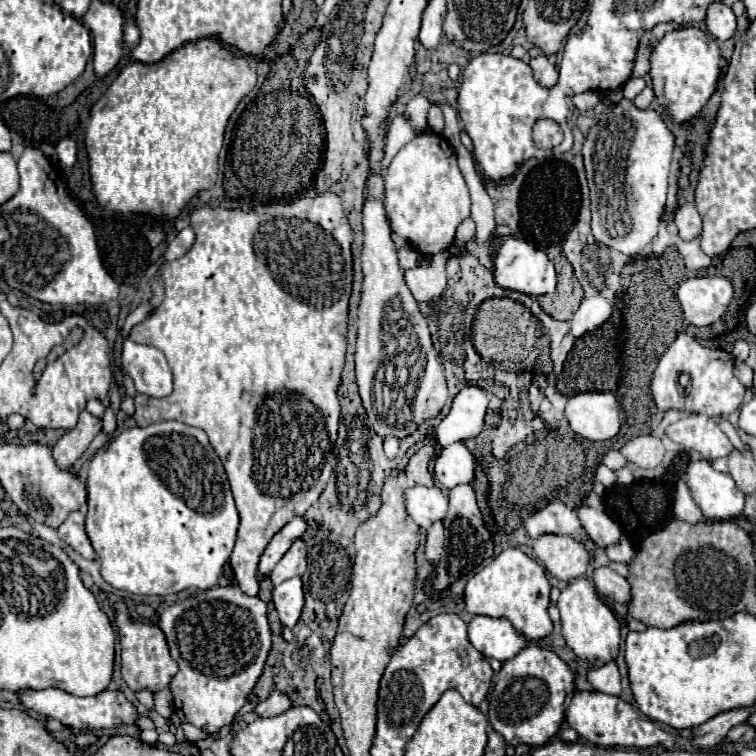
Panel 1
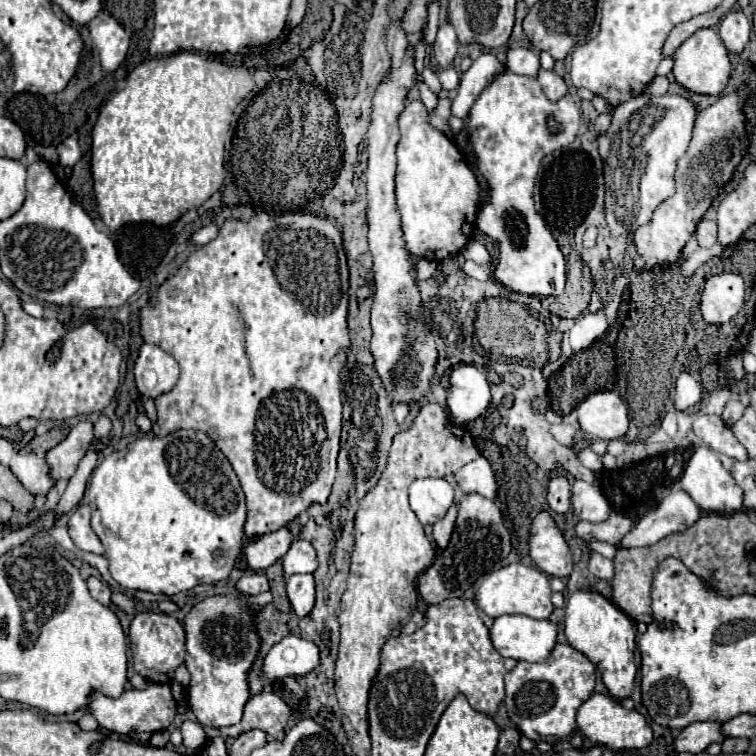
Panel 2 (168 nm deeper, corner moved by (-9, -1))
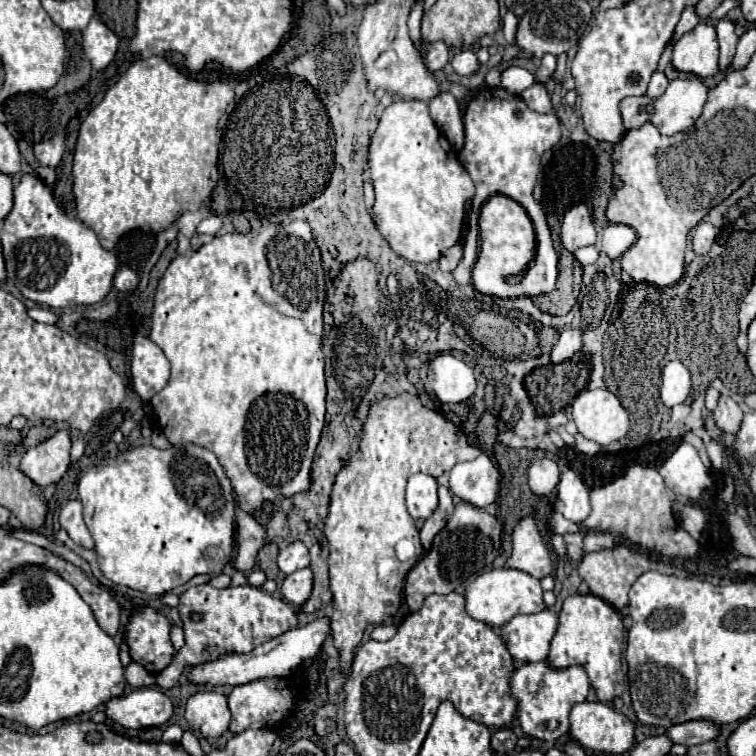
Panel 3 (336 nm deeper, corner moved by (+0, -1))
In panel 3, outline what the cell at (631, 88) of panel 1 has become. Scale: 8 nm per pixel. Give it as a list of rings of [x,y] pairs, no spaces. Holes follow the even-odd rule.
[[[688,6],[688,8],[682,12],[682,16],[680,16],[680,22],[678,22],[676,30],[674,30],[672,42],[676,42],[682,34],[686,34],[688,30],[692,30],[698,22],[700,22],[700,18],[698,18],[698,14],[696,14],[696,8],[694,8],[694,6]]]

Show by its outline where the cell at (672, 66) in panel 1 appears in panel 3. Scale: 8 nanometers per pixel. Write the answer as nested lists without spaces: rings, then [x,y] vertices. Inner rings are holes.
[[[698,22],[694,30],[686,32],[674,46],[672,64],[682,72],[712,78],[718,72],[718,40],[714,24]]]

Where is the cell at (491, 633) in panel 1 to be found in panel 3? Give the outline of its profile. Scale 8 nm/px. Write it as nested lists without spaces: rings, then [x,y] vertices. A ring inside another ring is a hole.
[[[544,608],[536,614],[514,616],[502,626],[502,640],[520,662],[540,662],[548,656],[550,642],[558,628],[558,614]]]

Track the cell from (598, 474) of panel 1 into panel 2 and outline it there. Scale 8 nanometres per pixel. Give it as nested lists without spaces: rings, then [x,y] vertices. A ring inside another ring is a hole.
[[[587,448],[587,450],[579,452],[579,460],[581,460],[581,464],[583,464],[583,466],[587,466],[587,468],[589,468],[589,470],[593,470],[593,472],[601,472],[601,470],[603,470],[601,456],[597,456],[591,448]]]

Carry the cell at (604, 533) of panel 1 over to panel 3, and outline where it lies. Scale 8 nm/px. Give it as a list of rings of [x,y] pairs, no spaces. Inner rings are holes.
[[[569,469],[568,472],[560,474],[558,498],[554,502],[554,508],[562,512],[566,520],[580,524],[591,512],[589,491],[589,487],[581,477],[574,470]]]

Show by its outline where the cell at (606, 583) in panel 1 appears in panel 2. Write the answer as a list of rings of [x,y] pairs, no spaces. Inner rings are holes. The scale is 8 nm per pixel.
[[[591,552],[589,556],[589,570],[599,578],[599,580],[605,580],[605,582],[611,582],[613,576],[615,576],[615,568],[613,568],[613,562],[603,558],[601,554],[597,552]]]

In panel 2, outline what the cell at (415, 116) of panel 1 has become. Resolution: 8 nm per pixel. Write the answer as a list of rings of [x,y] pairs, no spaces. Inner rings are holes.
[[[425,66],[425,68],[423,68],[421,76],[423,76],[423,82],[429,86],[429,90],[431,90],[431,92],[435,92],[435,94],[439,94],[439,92],[441,92],[441,84],[439,84],[439,78],[435,76],[435,72],[433,72],[429,66]]]

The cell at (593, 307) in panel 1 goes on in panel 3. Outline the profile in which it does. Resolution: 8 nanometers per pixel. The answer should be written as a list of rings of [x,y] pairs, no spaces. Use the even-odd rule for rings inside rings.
[[[568,328],[560,334],[560,340],[558,344],[552,348],[552,354],[550,354],[550,360],[552,364],[560,364],[568,358],[572,358],[582,346],[582,332],[578,328]]]

